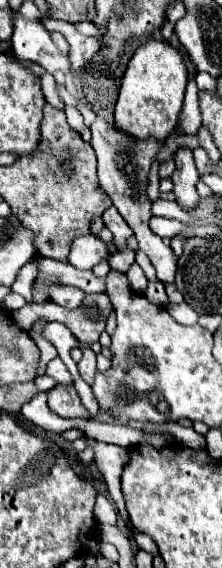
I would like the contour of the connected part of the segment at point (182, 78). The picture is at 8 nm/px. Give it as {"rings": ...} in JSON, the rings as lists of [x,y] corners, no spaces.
{"rings":[[[153,37],[143,43],[135,49],[133,57],[127,63],[119,99],[115,105],[115,125],[129,135],[135,135],[137,139],[167,139],[179,121],[187,77],[189,73],[183,55],[171,43],[161,37]]]}

